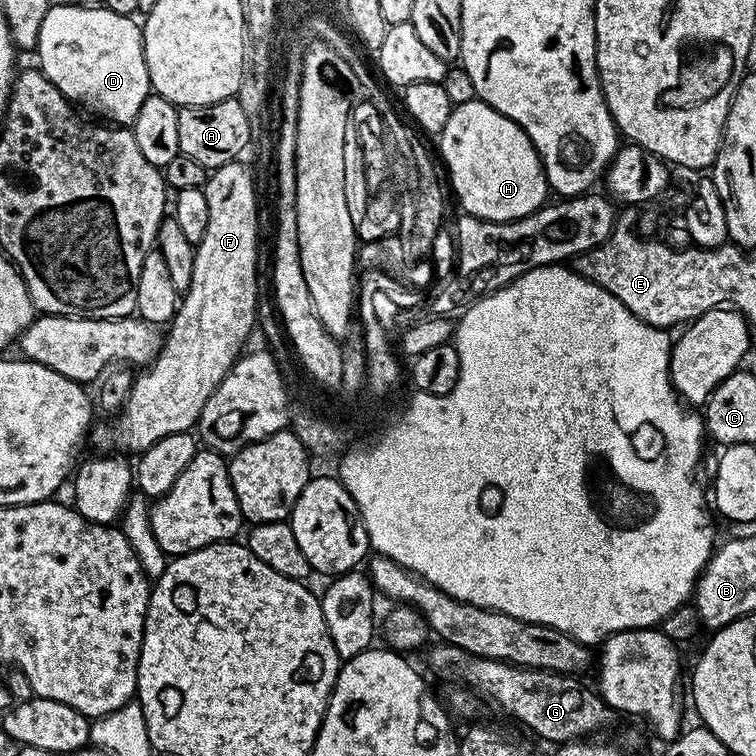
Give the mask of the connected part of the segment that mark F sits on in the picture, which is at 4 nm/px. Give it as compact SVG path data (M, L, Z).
M233 162L223 164L222 167L215 169L207 177L203 187L206 196L206 203L209 206L209 221L206 224L205 233L202 234L200 243L195 245L196 257L194 258L194 278L190 278L190 286L188 291L183 293L182 299L177 307L176 315L172 317L166 328L166 335L163 337L160 354L155 361L143 369L141 376L137 375L132 381L132 389L129 392L128 400L125 401L124 407L115 413L112 425L97 423L91 429L90 440L97 444L100 448L110 448L106 450L119 450L124 454L139 454L145 452L150 446L154 446L154 442L158 442L158 438L166 438L166 434L178 434L195 429L200 422L202 414L202 406L206 406L206 402L210 402L210 394L214 394L214 390L218 390L218 386L222 382L222 378L226 378L226 374L231 370L232 365L240 359L245 351L246 345L250 337L253 335L254 329L258 324L258 293L256 291L256 230L258 227L258 199L256 200L256 191L258 185L254 179L254 172L251 167L248 168L241 162Z

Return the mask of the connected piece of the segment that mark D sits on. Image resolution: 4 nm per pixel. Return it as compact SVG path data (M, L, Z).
M62 2L53 3L46 18L42 18L42 30L38 30L34 55L40 59L40 71L46 78L50 78L50 82L54 82L54 86L58 86L58 90L66 99L81 109L93 108L94 111L101 112L105 121L116 126L131 125L138 110L142 110L142 102L146 102L152 92L150 74L146 70L144 33L141 25L133 17L114 14L114 10L103 6L83 8L66 6Z

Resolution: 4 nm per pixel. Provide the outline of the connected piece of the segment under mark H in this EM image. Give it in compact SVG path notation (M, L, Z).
M471 99L453 107L446 126L438 134L440 156L464 207L461 209L469 216L494 222L517 220L537 212L549 199L550 189L536 148L514 121L483 100Z

